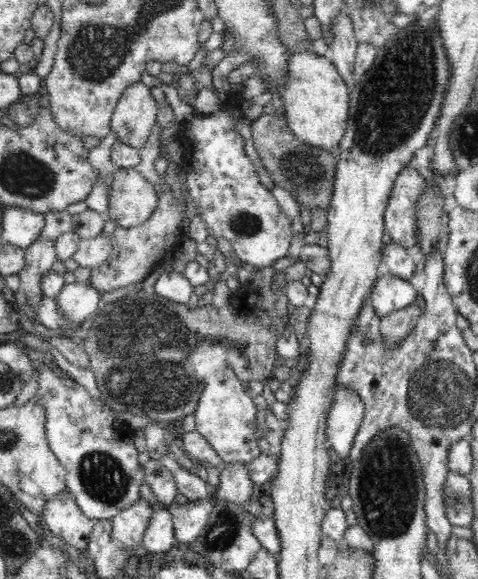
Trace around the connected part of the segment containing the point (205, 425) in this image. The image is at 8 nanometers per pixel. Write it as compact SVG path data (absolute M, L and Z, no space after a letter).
M224 370L222 373L208 375L206 386L194 414L196 431L202 435L218 451L225 465L238 464L237 462L249 463L260 456L261 450L258 446L255 434L257 429L256 403L242 386L232 370Z

